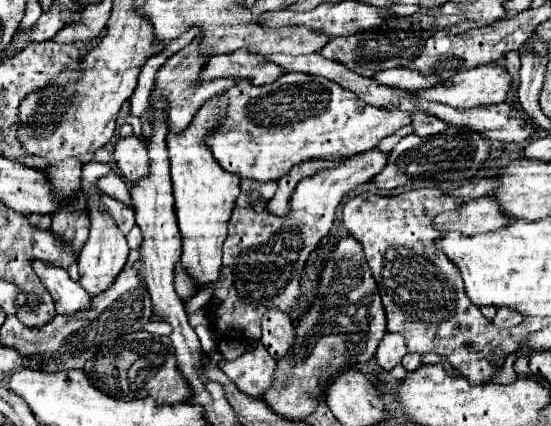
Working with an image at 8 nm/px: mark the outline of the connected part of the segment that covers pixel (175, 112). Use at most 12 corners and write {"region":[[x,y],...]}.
{"region":[[195,37],[155,77],[167,95],[169,129],[183,131],[197,109],[241,79],[201,81],[209,63]]}

